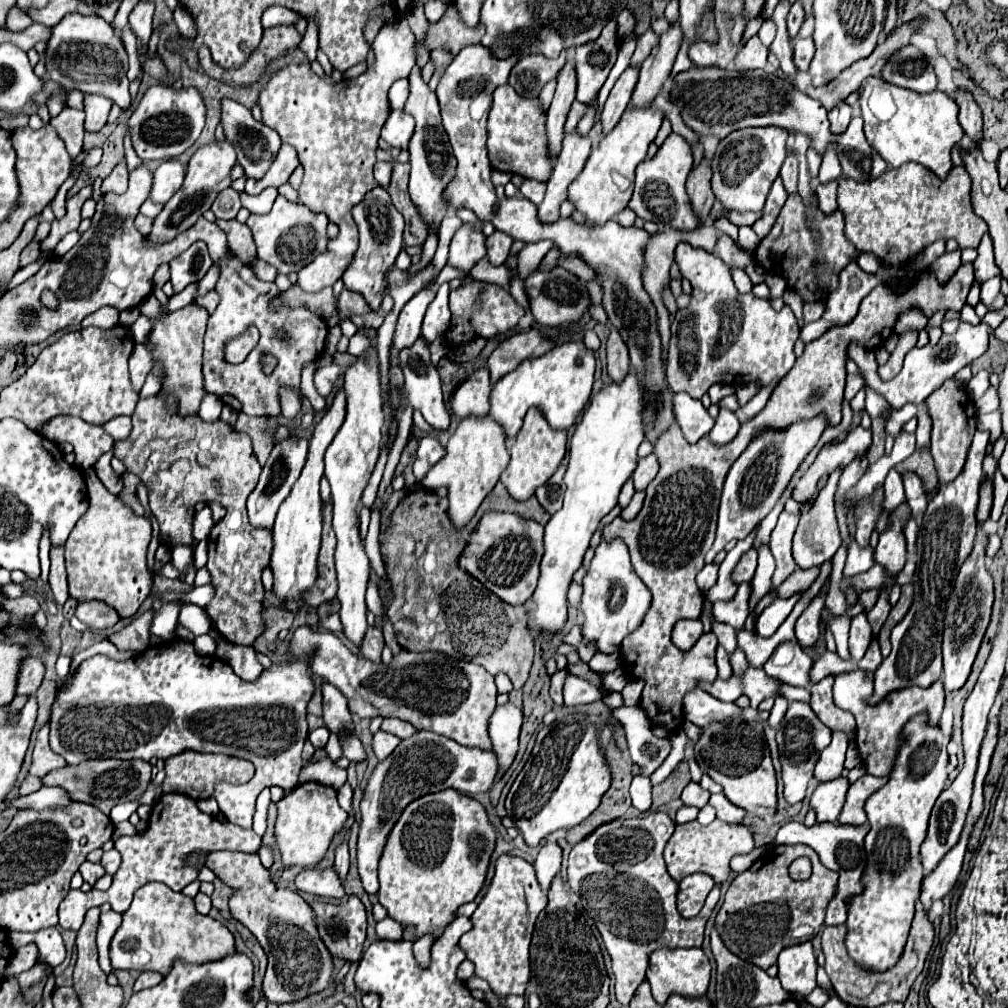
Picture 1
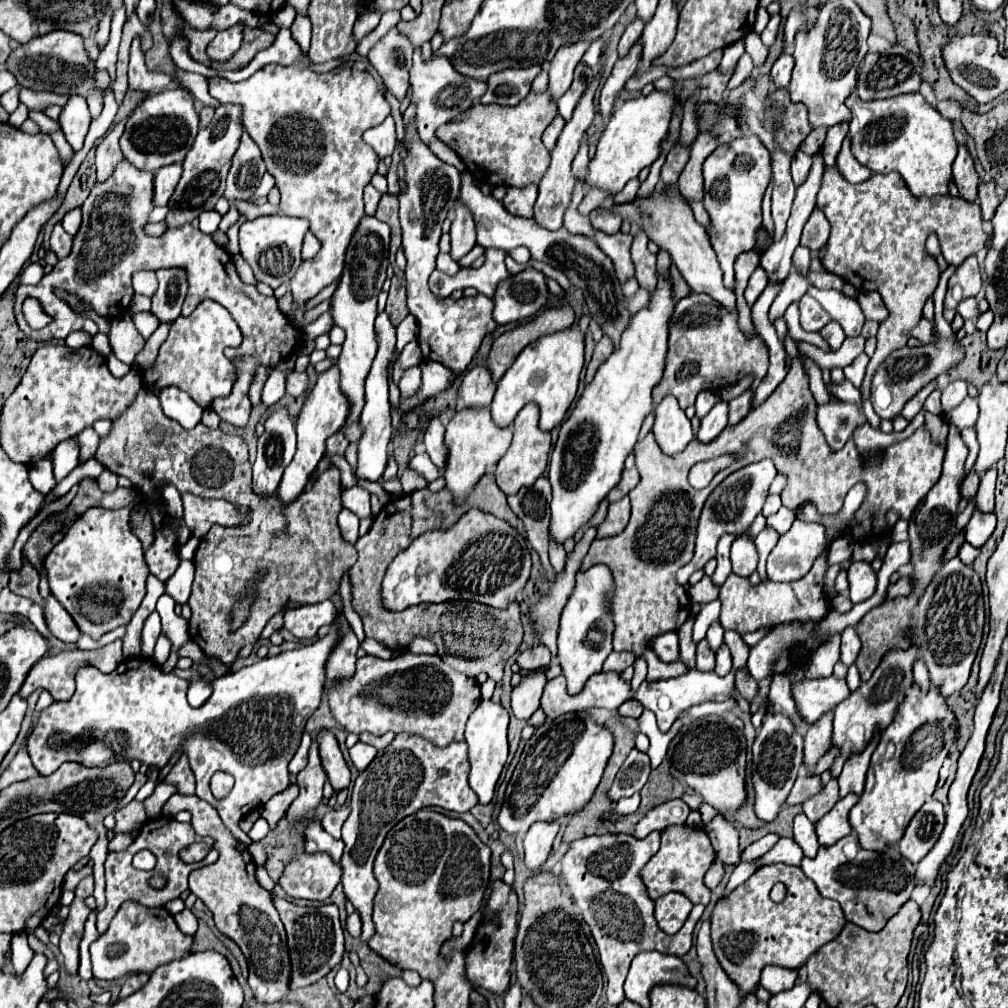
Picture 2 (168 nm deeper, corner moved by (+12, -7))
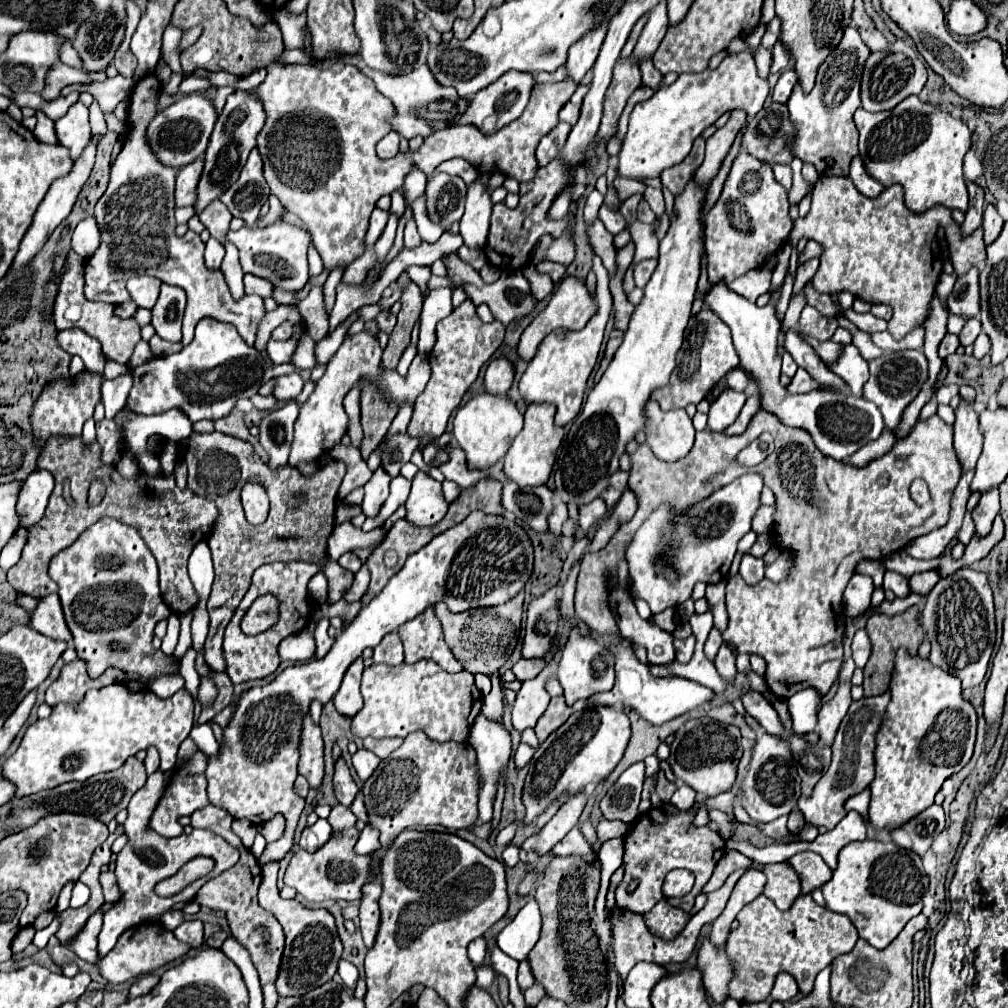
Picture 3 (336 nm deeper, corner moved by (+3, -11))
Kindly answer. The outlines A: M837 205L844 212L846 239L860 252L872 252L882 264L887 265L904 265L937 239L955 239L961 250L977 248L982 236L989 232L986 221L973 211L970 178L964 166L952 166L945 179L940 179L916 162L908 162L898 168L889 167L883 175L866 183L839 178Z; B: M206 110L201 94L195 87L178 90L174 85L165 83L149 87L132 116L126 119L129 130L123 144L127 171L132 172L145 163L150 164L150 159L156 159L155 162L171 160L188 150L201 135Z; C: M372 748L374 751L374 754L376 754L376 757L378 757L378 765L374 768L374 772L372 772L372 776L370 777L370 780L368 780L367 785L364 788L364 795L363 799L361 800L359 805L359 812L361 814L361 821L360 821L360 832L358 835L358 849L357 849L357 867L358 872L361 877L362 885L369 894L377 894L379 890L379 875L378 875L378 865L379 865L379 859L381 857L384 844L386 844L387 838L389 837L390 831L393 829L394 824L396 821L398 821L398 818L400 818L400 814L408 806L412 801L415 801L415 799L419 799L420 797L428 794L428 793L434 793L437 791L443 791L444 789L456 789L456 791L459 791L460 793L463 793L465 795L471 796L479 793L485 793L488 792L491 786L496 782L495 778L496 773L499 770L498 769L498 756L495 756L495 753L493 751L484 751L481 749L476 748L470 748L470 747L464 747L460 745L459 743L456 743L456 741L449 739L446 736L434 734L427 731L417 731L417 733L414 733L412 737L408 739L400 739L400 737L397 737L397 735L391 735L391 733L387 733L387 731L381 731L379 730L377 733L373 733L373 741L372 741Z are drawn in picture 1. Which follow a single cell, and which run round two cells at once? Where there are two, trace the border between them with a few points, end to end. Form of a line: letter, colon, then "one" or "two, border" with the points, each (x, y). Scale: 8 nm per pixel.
A: one
B: two, border (128, 131), (134, 151), (145, 162)
C: two, border (403, 739), (387, 756), (379, 761)

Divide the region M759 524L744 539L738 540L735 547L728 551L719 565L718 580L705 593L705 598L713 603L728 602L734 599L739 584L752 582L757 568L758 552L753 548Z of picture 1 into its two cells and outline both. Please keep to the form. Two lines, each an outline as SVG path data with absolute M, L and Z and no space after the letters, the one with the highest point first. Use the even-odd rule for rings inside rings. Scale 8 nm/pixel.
M759 524L746 536L744 539L738 540L735 543L735 547L728 551L724 561L719 565L718 580L709 589L708 593L705 593L705 598L713 603L723 601L728 602L734 599L738 591L739 584L732 578L732 573L738 561L744 553L750 551L753 548L753 543L756 540L756 532L759 529Z
M755 548L744 553L732 573L733 580L738 583L752 582L757 568L758 552Z

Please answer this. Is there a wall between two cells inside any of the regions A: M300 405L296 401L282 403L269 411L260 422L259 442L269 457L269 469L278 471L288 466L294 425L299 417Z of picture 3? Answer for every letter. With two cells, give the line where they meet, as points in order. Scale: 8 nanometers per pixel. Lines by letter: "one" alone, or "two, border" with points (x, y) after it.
A: one

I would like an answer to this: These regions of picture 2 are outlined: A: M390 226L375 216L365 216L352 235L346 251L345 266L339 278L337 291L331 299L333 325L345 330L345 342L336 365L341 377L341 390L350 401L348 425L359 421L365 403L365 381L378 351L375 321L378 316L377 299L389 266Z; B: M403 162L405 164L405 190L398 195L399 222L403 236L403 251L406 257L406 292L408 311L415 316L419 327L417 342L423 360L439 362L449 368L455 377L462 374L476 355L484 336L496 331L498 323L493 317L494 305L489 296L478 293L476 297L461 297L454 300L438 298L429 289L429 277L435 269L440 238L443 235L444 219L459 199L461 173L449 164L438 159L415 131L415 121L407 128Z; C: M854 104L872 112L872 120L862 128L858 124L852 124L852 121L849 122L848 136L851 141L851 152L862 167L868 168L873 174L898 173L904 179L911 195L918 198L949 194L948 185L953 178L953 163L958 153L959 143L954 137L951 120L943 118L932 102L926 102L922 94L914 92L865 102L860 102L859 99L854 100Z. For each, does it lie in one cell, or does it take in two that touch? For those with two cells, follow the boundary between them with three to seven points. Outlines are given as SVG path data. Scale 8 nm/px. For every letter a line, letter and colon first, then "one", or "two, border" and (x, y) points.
A: one
B: one
C: one

